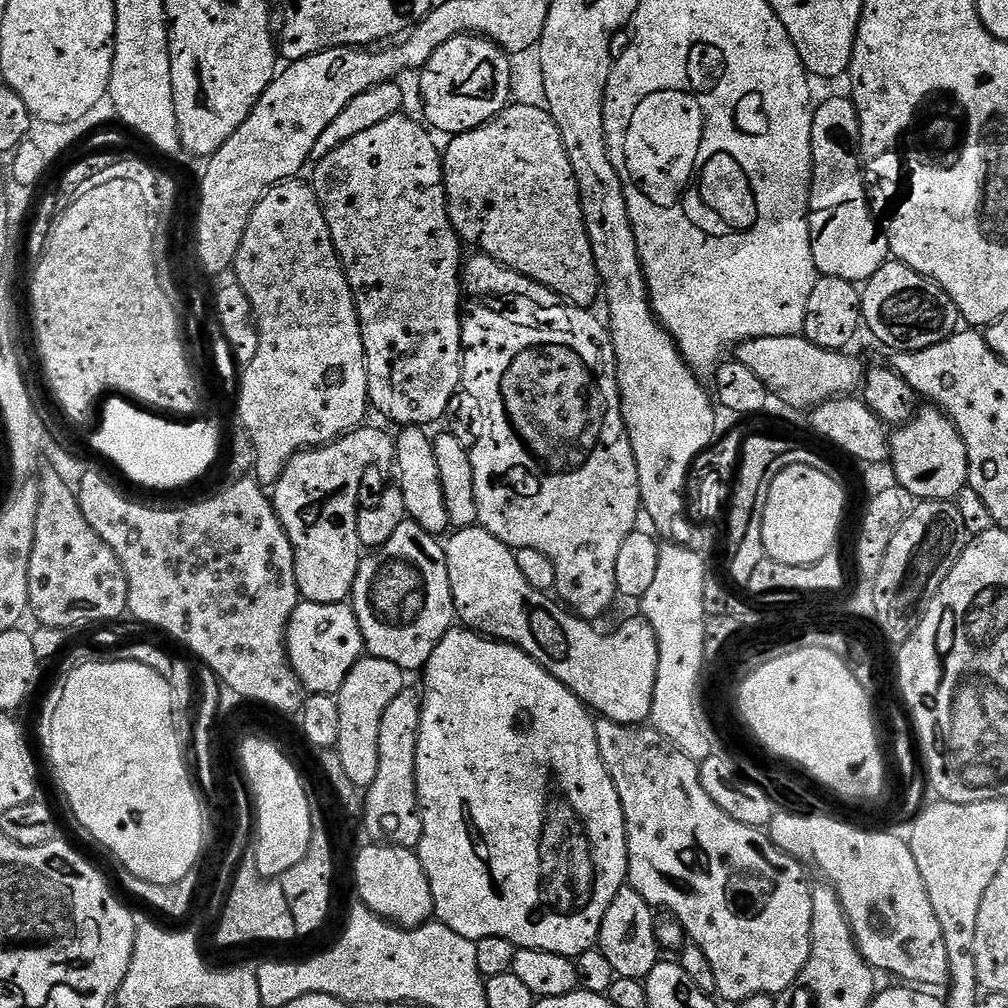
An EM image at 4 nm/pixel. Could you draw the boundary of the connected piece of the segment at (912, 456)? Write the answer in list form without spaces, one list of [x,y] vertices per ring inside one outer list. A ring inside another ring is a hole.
[[[924,406],[907,424],[901,424],[890,436],[890,465],[895,483],[902,485],[917,501],[950,500],[955,501],[960,491],[968,487],[968,451],[962,434],[956,429],[954,421],[935,406]]]

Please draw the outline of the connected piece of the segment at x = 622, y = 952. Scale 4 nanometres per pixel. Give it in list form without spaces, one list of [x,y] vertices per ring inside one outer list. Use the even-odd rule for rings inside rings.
[[[631,886],[620,889],[620,893],[610,902],[610,910],[606,910],[606,918],[602,918],[598,947],[606,954],[610,966],[614,966],[617,977],[645,980],[654,970],[654,966],[662,958],[662,949],[656,940],[657,917],[652,917],[653,905],[647,904],[642,894],[635,892]]]

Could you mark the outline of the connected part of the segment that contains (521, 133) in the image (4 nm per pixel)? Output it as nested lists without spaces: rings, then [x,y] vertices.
[[[509,103],[500,115],[496,116],[488,124],[478,126],[469,132],[458,132],[451,137],[452,140],[442,152],[444,161],[444,193],[448,195],[448,217],[456,228],[456,235],[465,245],[473,244],[489,260],[497,260],[503,268],[522,274],[526,278],[536,280],[542,286],[546,286],[551,292],[561,296],[565,302],[574,304],[578,308],[591,309],[592,303],[602,296],[600,283],[600,271],[596,268],[592,243],[588,237],[588,231],[584,225],[584,215],[580,205],[580,191],[576,181],[576,171],[570,166],[570,158],[566,154],[566,146],[562,146],[562,134],[558,134],[558,126],[547,108],[535,108],[534,106]]]

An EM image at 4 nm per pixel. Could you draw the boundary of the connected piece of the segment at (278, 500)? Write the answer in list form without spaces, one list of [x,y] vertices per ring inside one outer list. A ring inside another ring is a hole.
[[[361,426],[348,432],[339,440],[334,440],[330,444],[324,444],[320,448],[305,448],[304,451],[292,457],[287,464],[284,465],[284,473],[278,478],[278,482],[271,489],[272,508],[278,514],[278,518],[282,522],[282,526],[286,530],[286,534],[290,538],[290,546],[294,550],[294,562],[296,563],[296,577],[298,578],[298,590],[304,600],[310,602],[318,602],[319,604],[343,604],[351,597],[354,580],[358,574],[358,568],[362,559],[362,545],[358,538],[358,522],[360,521],[360,507],[362,504],[362,496],[360,500],[360,487],[364,484],[364,475],[368,472],[371,464],[384,464],[395,461],[396,459],[396,441],[391,435],[387,436],[380,428],[368,428],[369,426]]]

